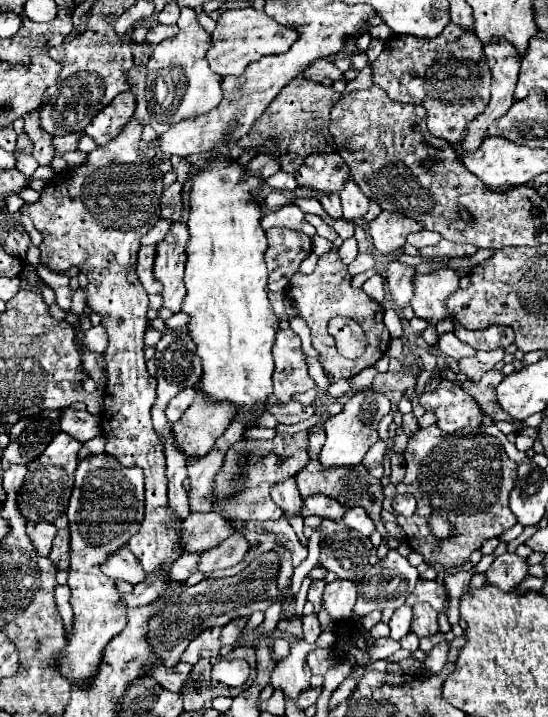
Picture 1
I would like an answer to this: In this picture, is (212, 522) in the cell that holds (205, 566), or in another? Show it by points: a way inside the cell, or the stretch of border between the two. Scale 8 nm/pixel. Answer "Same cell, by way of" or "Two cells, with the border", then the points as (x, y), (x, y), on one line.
Two cells, with the border (201, 553), (206, 553), (208, 550), (218, 547), (222, 542), (224, 542), (224, 540), (227, 540), (236, 531), (236, 529)

